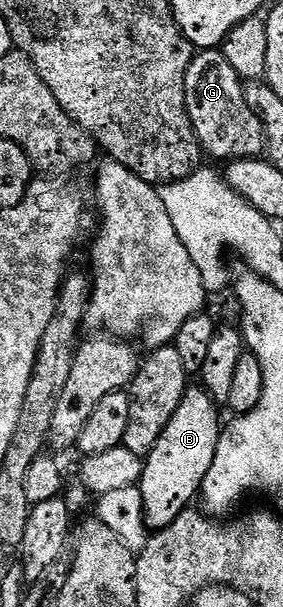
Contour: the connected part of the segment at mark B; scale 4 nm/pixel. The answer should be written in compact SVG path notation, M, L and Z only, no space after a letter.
M190 388L185 391L183 400L179 400L179 408L175 408L175 416L167 428L163 428L163 436L159 436L159 444L144 459L145 471L141 473L140 487L143 496L143 512L145 513L145 525L150 531L165 530L173 521L190 509L189 502L201 493L201 485L211 468L211 460L215 460L215 448L221 439L223 421L217 415L218 403L203 388Z

